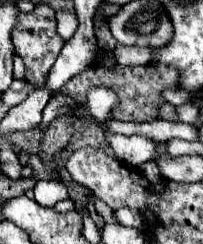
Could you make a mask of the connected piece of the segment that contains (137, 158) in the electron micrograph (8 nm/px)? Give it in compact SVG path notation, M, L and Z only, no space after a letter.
M107 132L107 140L115 150L117 160L129 166L139 166L143 162L157 160L161 156L157 152L157 142L146 137L125 137Z

